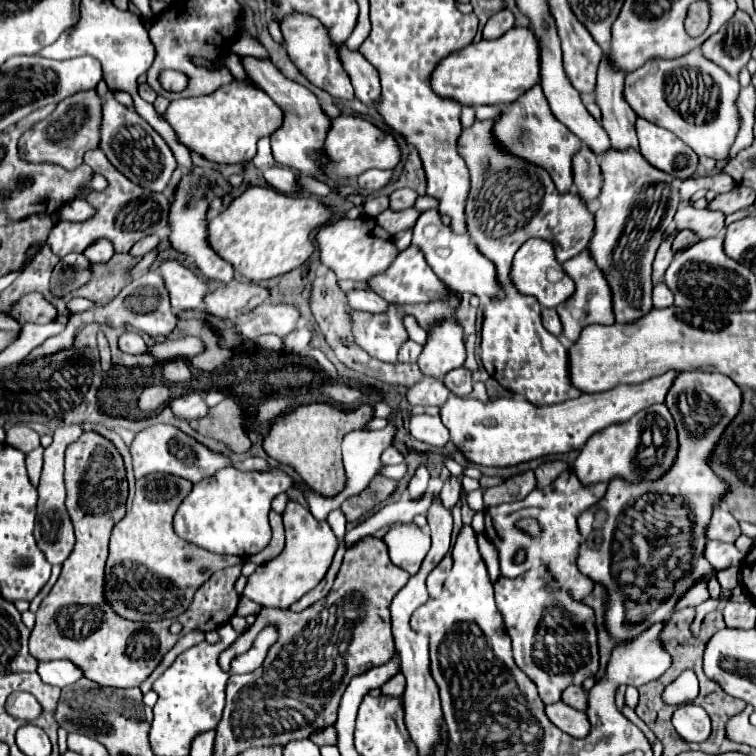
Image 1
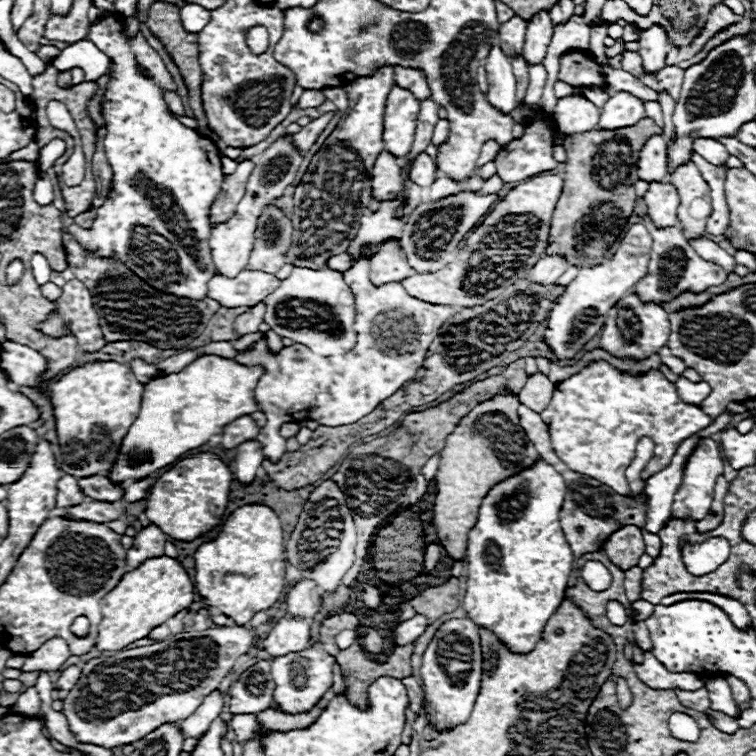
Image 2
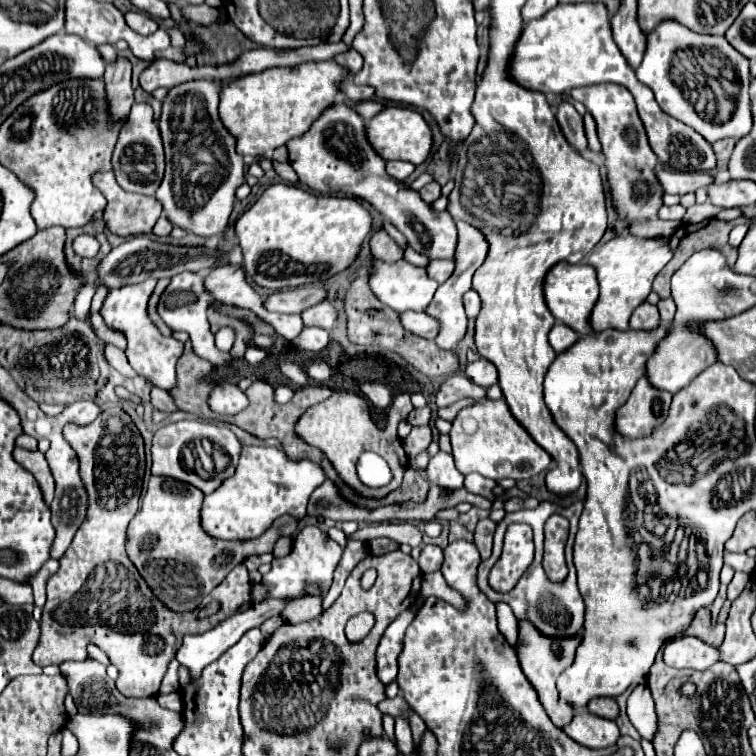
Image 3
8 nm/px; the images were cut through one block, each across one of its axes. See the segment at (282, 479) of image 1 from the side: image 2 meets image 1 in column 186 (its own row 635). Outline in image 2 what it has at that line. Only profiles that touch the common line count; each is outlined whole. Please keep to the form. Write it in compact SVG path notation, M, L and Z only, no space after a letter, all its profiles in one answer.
M544 460L534 468L514 474L504 482L496 484L488 496L482 500L478 522L468 532L466 548L466 570L468 570L468 590L464 596L464 610L468 618L494 632L500 642L504 642L514 652L530 652L538 644L548 618L558 610L568 588L568 576L572 572L572 550L560 528L560 508L564 504L566 484L562 476Z

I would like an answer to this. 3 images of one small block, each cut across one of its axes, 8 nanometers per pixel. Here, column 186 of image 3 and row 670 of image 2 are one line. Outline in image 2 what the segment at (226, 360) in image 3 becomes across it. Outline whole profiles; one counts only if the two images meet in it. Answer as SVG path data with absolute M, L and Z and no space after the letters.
M320 644L310 646L302 652L286 654L280 658L272 658L272 678L276 680L274 690L274 706L278 706L282 712L288 714L300 714L308 712L318 700L324 696L324 692L332 686L332 664L336 662L334 656L324 652Z

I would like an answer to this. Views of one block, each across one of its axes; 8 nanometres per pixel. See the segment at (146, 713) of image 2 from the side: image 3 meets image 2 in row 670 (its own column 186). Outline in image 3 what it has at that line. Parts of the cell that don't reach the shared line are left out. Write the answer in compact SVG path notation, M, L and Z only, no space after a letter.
M214 80L176 84L168 90L158 120L166 150L166 174L156 198L174 226L204 238L224 234L236 202L236 188L244 184L244 160L236 152L236 138L228 134L218 116L220 90L222 84Z

